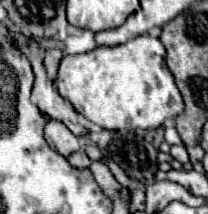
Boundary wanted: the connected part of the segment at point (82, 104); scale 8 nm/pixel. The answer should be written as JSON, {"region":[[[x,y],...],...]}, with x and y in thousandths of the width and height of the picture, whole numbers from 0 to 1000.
{"region":[[[716,159],[659,168],[572,215],[486,215],[447,243],[303,262],[264,383],[284,439],[332,467],[380,533],[505,607],[745,607],[784,589],[803,551],[861,542],[889,505],[841,374],[793,308],[793,224],[764,178],[736,178]]]}

